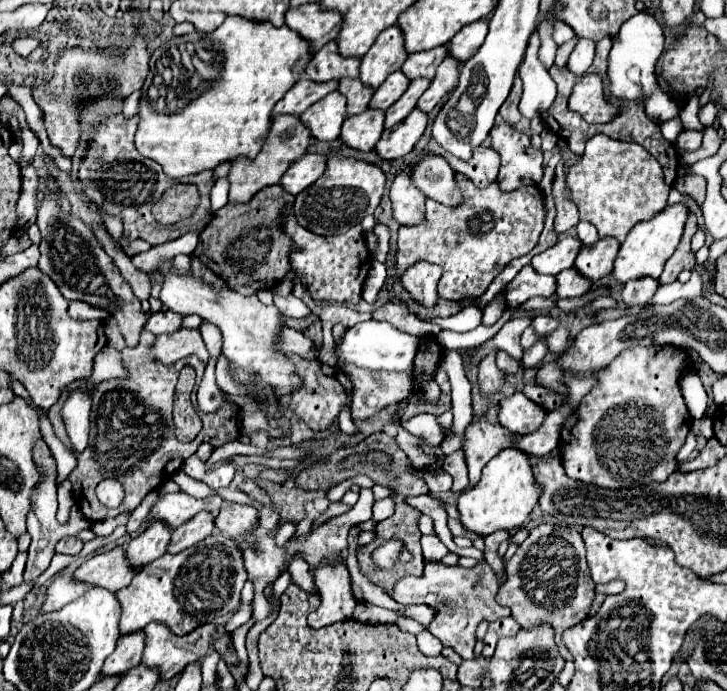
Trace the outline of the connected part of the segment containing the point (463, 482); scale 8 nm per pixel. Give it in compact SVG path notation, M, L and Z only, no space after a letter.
M457 450L457 452L449 454L443 462L443 470L449 472L455 480L453 486L451 486L451 492L463 492L469 486L467 466L465 466L465 460L463 460L463 450Z

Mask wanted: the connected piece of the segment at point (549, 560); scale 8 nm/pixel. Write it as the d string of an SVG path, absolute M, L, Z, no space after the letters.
M541 524L529 532L513 558L505 562L505 570L507 582L497 592L497 602L511 610L511 616L521 628L535 628L541 624L553 626L559 654L565 660L571 660L569 650L559 640L561 632L587 618L587 610L595 596L595 582L589 576L581 534L571 526Z

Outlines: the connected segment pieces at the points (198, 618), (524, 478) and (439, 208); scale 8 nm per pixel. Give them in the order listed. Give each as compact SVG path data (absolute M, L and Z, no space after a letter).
M211 534L179 554L163 554L145 566L131 582L119 590L117 598L123 606L121 634L145 628L149 622L165 622L175 634L183 636L193 628L227 616L241 606L241 588L247 580L243 552L237 542L225 534Z
M505 448L489 464L483 468L483 476L479 486L467 488L459 496L459 514L461 524L477 534L491 534L495 530L513 530L521 528L521 524L529 518L531 510L539 502L539 484L535 482L529 454L517 448Z
M455 174L455 182L461 188L463 202L459 206L443 206L427 200L425 220L419 226L401 226L397 242L397 274L403 274L417 260L435 262L443 268L439 296L453 302L465 296L481 296L507 262L529 254L539 240L547 216L545 196L539 186L503 192L493 182L487 188L477 188L463 174Z

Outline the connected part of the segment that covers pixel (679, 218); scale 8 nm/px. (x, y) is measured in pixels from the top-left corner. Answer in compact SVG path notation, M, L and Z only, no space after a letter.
M677 202L673 206L663 208L655 218L651 218L647 222L637 222L631 228L631 232L627 234L625 242L621 244L621 250L615 258L613 276L623 284L631 278L641 278L641 276L659 278L667 258L671 258L671 254L675 252L675 248L679 244L679 238L683 236L683 226L685 226L687 214L689 214L689 208L681 202Z

